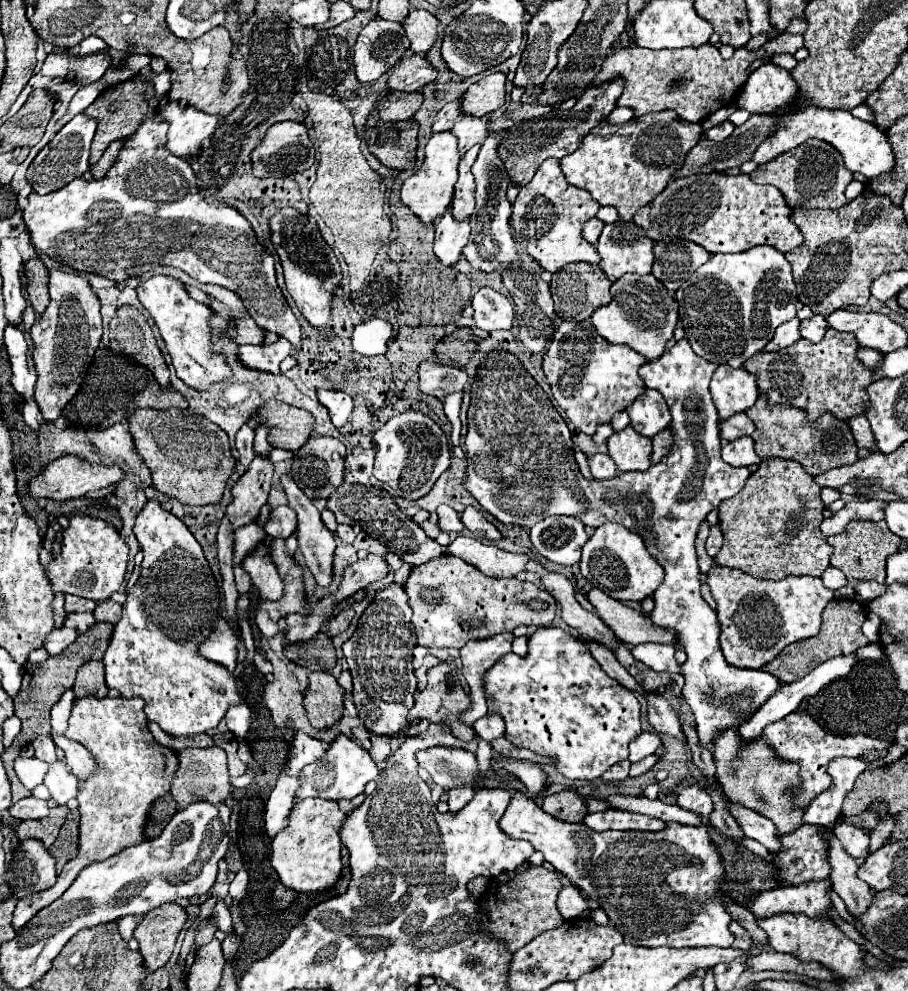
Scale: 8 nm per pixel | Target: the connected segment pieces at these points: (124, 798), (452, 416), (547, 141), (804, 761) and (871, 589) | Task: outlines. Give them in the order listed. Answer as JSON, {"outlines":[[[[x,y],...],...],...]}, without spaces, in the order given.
{"outlines":[[[[139,697],[75,699],[65,735],[85,745],[95,755],[99,765],[99,771],[93,777],[89,777],[83,785],[79,785],[79,795],[77,795],[79,813],[81,813],[79,851],[63,867],[61,875],[57,877],[57,883],[51,889],[19,899],[13,913],[15,931],[25,927],[43,907],[57,901],[65,893],[65,889],[71,887],[71,883],[75,881],[75,877],[81,873],[83,867],[87,867],[93,861],[107,859],[123,851],[125,847],[137,845],[145,839],[143,827],[147,825],[151,803],[155,803],[155,799],[169,795],[171,783],[175,781],[179,769],[179,759],[175,751],[155,743],[151,731],[147,729],[147,717],[143,713],[143,705],[145,705],[143,699]]],[[[451,393],[445,397],[445,415],[451,421],[451,441],[457,447],[459,445],[459,433],[461,433],[461,421],[459,421],[459,409],[461,409],[463,393]]],[[[615,79],[615,83],[607,83],[603,87],[587,87],[571,111],[553,109],[543,117],[513,125],[503,135],[503,141],[499,145],[499,157],[503,159],[511,181],[515,185],[525,185],[531,181],[531,177],[535,175],[535,171],[539,169],[539,165],[545,159],[549,159],[549,157],[561,159],[561,157],[573,153],[581,145],[583,137],[597,123],[607,119],[607,115],[617,107],[617,99],[621,93],[623,93],[623,79]]],[[[791,713],[787,717],[783,717],[781,721],[775,721],[771,725],[767,725],[761,733],[763,741],[775,751],[777,759],[781,761],[791,761],[799,765],[799,777],[801,783],[791,787],[791,795],[793,795],[793,803],[799,809],[809,807],[811,799],[815,799],[819,793],[827,791],[827,787],[831,787],[831,775],[827,773],[827,765],[831,759],[835,757],[859,757],[869,749],[887,749],[891,747],[887,741],[881,739],[873,739],[873,737],[865,737],[865,735],[853,735],[853,737],[835,737],[831,733],[825,733],[807,713]]],[[[857,581],[855,583],[855,601],[859,603],[869,603],[871,599],[883,595],[885,585],[883,583],[875,583],[875,581]]]]}

